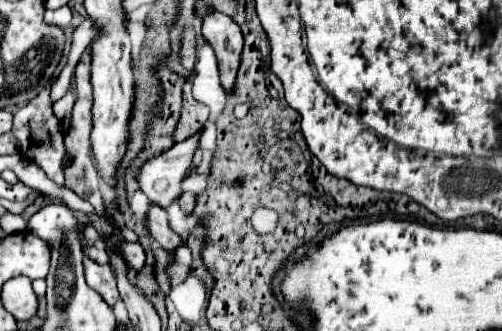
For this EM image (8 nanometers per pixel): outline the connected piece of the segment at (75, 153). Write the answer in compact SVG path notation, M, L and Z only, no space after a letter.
M85 50L85 54L81 56L77 70L75 70L75 106L73 106L73 118L69 124L69 132L65 132L65 152L69 152L71 162L65 166L65 186L71 188L73 192L77 192L81 198L89 200L97 212L97 216L101 216L101 212L105 212L105 202L101 198L99 192L99 176L95 172L93 160L91 160L91 130L93 130L93 96L91 96L91 82L89 82L89 50Z

